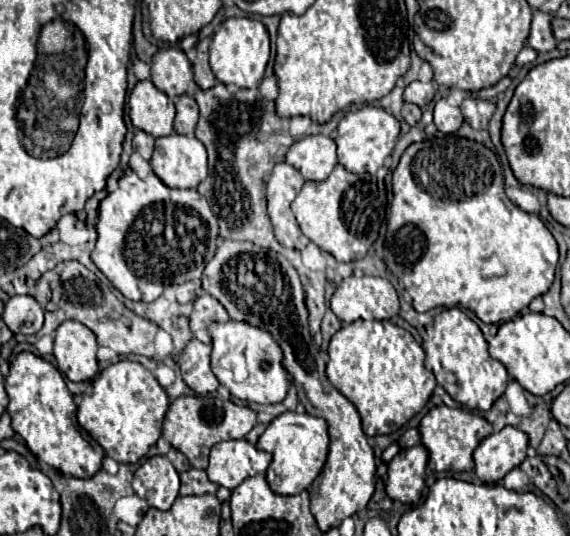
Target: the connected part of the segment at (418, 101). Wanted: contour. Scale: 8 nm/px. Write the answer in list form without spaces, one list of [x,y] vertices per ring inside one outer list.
[[[410,82],[404,90],[404,102],[412,102],[416,106],[426,106],[428,102],[432,102],[436,94],[436,88],[432,82]]]

